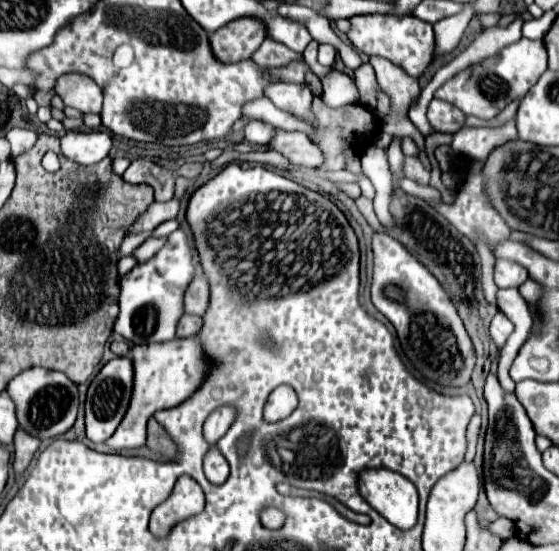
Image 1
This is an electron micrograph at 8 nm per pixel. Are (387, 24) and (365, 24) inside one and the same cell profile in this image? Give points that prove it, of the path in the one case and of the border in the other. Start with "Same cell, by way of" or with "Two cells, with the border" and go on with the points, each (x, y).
Same cell, by way of (378, 30)

